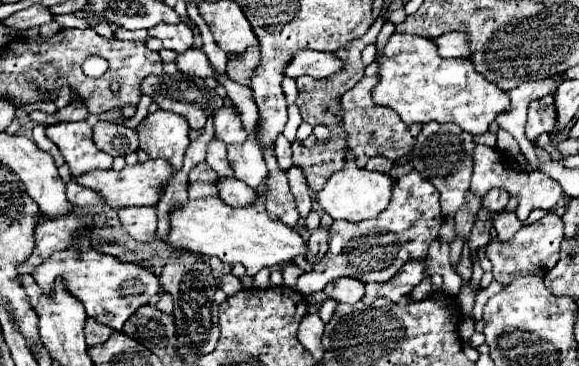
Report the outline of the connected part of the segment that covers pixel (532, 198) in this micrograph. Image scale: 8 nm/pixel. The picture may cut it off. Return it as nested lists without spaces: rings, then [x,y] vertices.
[[[476,145],[474,149],[474,175],[472,175],[472,191],[478,195],[478,197],[484,197],[490,189],[494,187],[500,187],[500,189],[506,189],[512,197],[516,195],[520,199],[518,207],[516,207],[516,215],[520,221],[526,221],[530,211],[532,209],[546,209],[546,211],[552,211],[562,195],[562,189],[558,185],[558,181],[550,179],[546,173],[542,171],[534,171],[530,175],[522,173],[520,169],[516,171],[514,167],[510,167],[510,163],[502,165],[504,159],[496,153],[496,149],[492,147],[486,147],[486,145]]]

